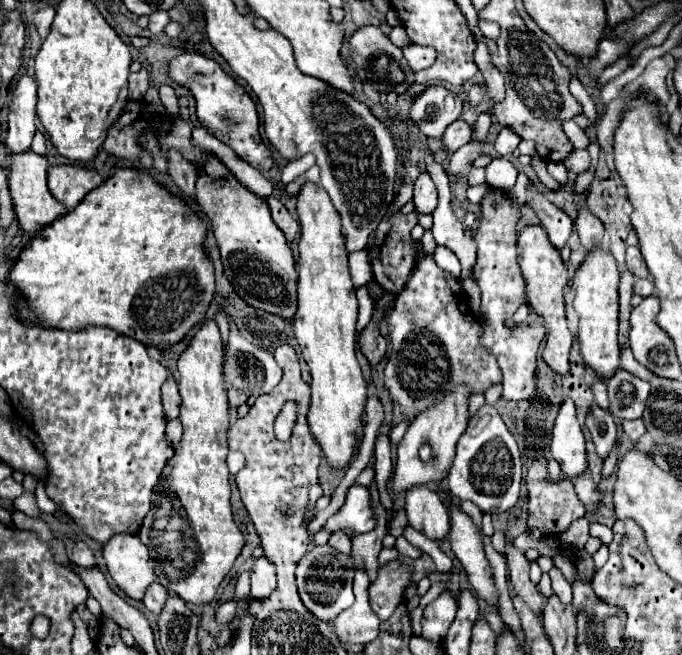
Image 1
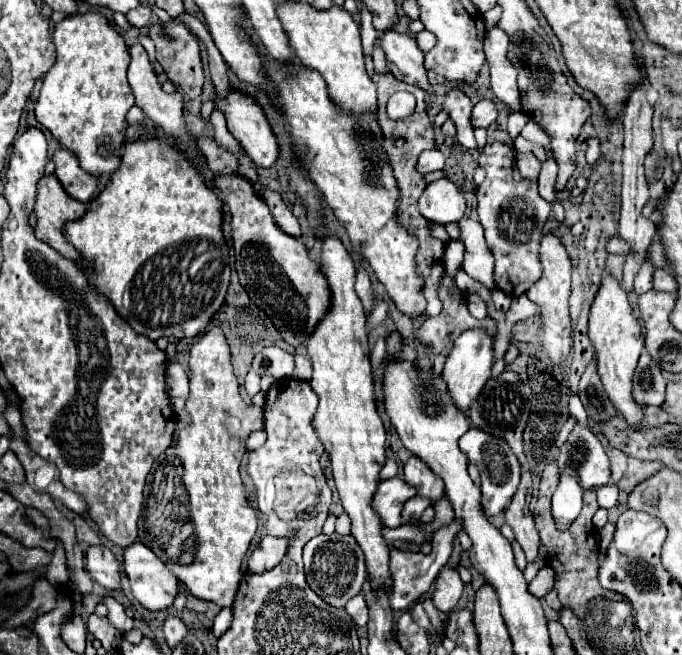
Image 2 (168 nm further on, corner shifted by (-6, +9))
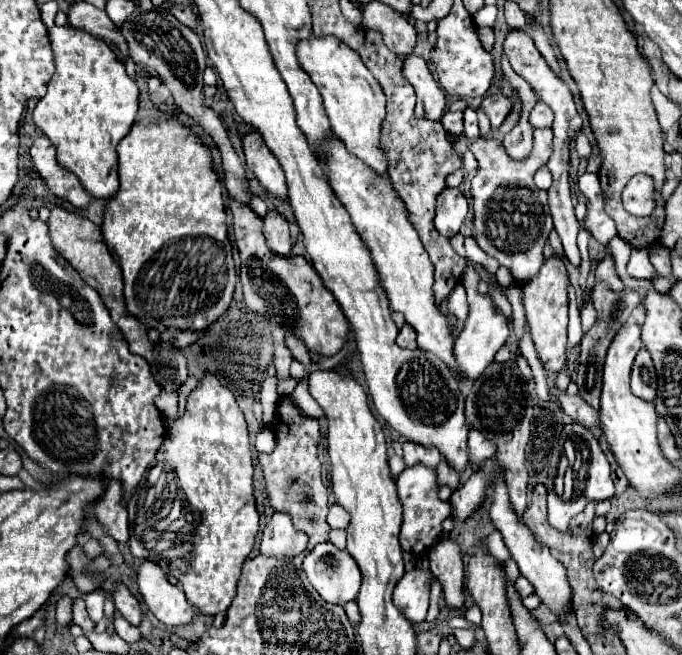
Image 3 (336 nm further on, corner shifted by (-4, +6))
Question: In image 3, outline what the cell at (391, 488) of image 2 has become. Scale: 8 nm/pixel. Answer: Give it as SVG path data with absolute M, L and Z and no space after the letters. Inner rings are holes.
M425 466L405 468L395 478L395 486L397 486L399 502L403 506L403 524L401 524L401 532L399 532L401 548L413 552L415 556L425 556L429 552L429 548L441 538L441 534L443 534L441 522L449 516L451 506L449 506L449 502L439 500L435 470L431 470L431 468L425 468ZM429 492L431 492L431 498L429 498Z

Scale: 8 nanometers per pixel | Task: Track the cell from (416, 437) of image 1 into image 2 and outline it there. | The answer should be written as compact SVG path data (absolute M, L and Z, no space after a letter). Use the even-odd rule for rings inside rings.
M473 327L469 331L463 331L455 339L453 349L445 361L443 375L447 379L447 387L451 391L451 397L455 399L455 403L459 403L459 407L463 407L463 411L467 411L467 407L475 401L475 395L479 395L479 391L483 389L483 383L487 383L487 379L491 375L493 341L495 341L495 335L491 335L483 327Z

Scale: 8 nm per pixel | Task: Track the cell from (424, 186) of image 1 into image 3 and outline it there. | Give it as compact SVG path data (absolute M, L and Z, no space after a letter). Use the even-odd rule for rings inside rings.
M445 188L437 196L437 214L435 214L435 228L441 236L451 238L459 232L465 216L467 216L467 198L459 188Z

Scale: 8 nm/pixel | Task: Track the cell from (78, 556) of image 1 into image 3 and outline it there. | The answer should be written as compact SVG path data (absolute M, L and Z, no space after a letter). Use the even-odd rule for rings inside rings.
M115 584L111 590L115 608L123 614L123 618L127 618L133 626L139 626L141 622L141 608L139 608L139 600L129 592L129 588L125 584Z

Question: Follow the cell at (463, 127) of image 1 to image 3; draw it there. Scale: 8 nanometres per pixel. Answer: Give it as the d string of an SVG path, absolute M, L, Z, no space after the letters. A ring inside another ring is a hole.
M493 94L493 96L483 98L481 110L489 118L491 128L499 128L501 122L505 120L505 116L511 110L511 100L507 96L503 96L503 94Z

